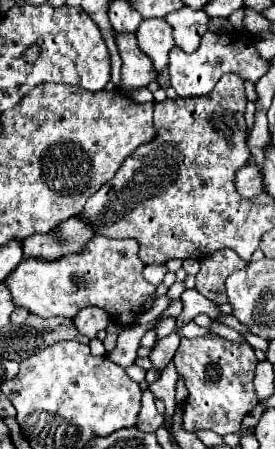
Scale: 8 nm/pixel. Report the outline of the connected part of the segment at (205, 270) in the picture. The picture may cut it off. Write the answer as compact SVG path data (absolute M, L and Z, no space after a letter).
M223 249L219 253L209 255L201 261L201 271L197 273L197 291L211 299L213 303L227 303L225 295L225 279L233 273L243 269L247 263L231 249Z

